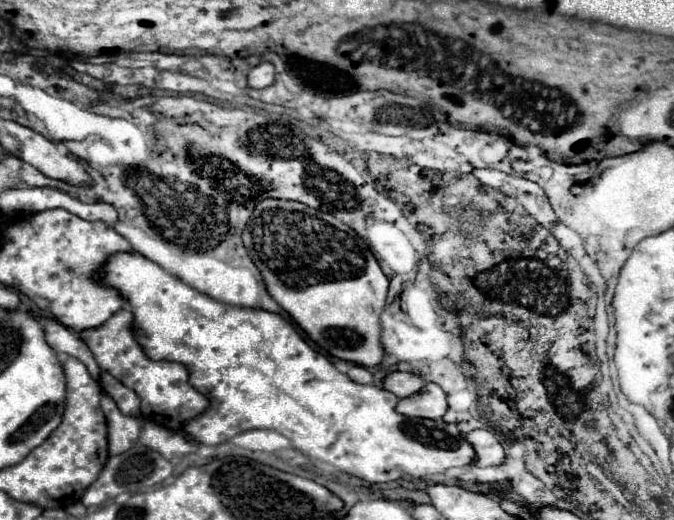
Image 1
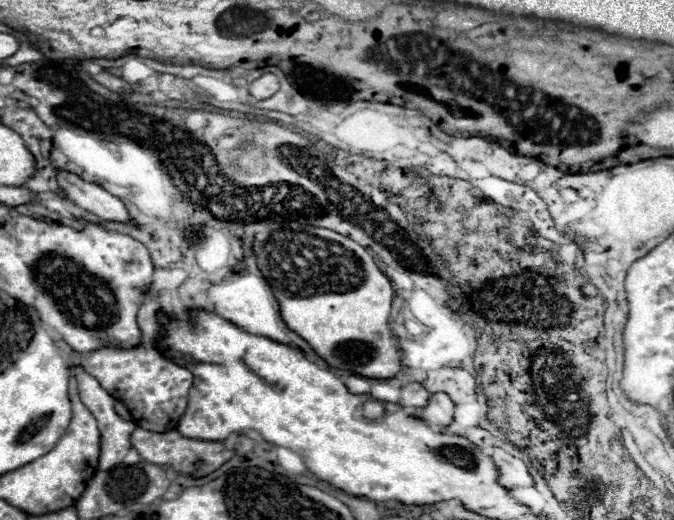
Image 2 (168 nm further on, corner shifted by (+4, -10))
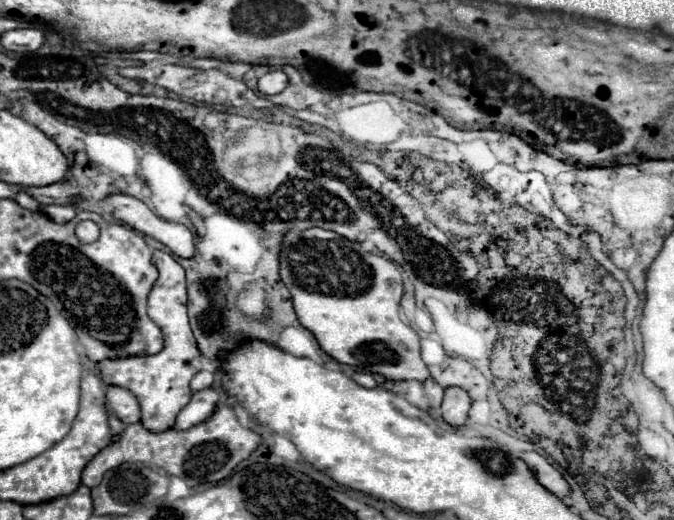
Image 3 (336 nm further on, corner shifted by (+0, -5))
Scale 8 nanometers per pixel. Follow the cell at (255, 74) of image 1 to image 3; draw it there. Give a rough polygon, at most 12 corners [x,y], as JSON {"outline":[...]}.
{"outline":[[273,69],[259,79],[263,95],[277,95],[287,87],[287,75]]}

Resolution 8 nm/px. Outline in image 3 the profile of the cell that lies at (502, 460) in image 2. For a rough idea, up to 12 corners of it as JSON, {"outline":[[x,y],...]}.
{"outline":[[523,453],[523,461],[553,495],[571,493],[567,479],[543,455]]}

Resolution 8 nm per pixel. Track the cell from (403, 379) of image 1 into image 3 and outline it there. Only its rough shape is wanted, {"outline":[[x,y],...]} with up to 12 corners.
{"outline":[[435,379],[423,383],[429,405],[441,407],[445,389]]}

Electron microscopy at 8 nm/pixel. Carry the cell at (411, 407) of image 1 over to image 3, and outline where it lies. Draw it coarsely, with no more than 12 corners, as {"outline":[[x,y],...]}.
{"outline":[[449,387],[441,405],[443,419],[461,427],[471,397],[461,387]]}

